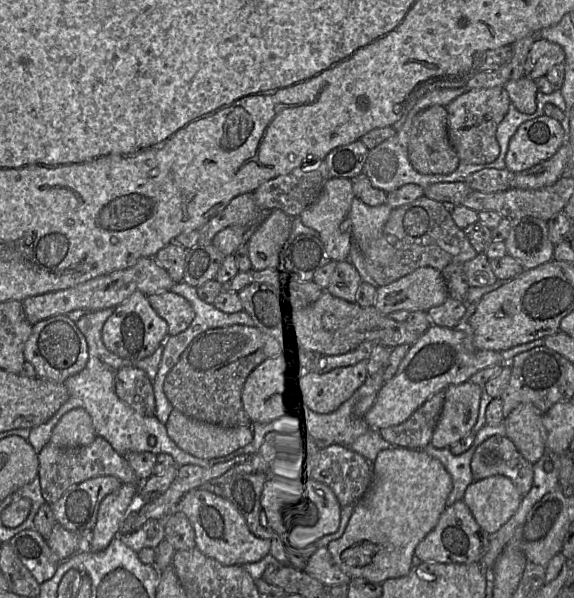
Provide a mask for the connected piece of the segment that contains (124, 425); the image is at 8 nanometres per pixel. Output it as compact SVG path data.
M107 308L94 312L87 312L75 322L77 328L81 331L86 340L89 358L85 368L82 371L69 377L63 382L69 392L69 399L61 405L61 407L48 421L30 430L29 436L26 439L37 453L51 441L53 428L56 426L60 418L66 412L75 408L83 408L89 413L96 434L107 440L113 449L122 456L125 456L130 452L147 451L154 453L155 455L167 453L172 456L177 466L196 465L203 468L227 462L242 454L257 453L268 432L278 429L278 425L280 423L286 422L289 411L291 411L290 403L287 408L285 404L283 412L276 420L270 423L252 423L252 442L243 448L228 454L227 456L202 459L194 457L183 451L170 439L167 433L166 425L159 421L155 415L145 416L141 414L119 399L116 394L115 376L117 371L122 367L133 364L128 360L124 360L113 354L106 348L102 341L103 325L107 318L111 316L113 311L114 308Z

